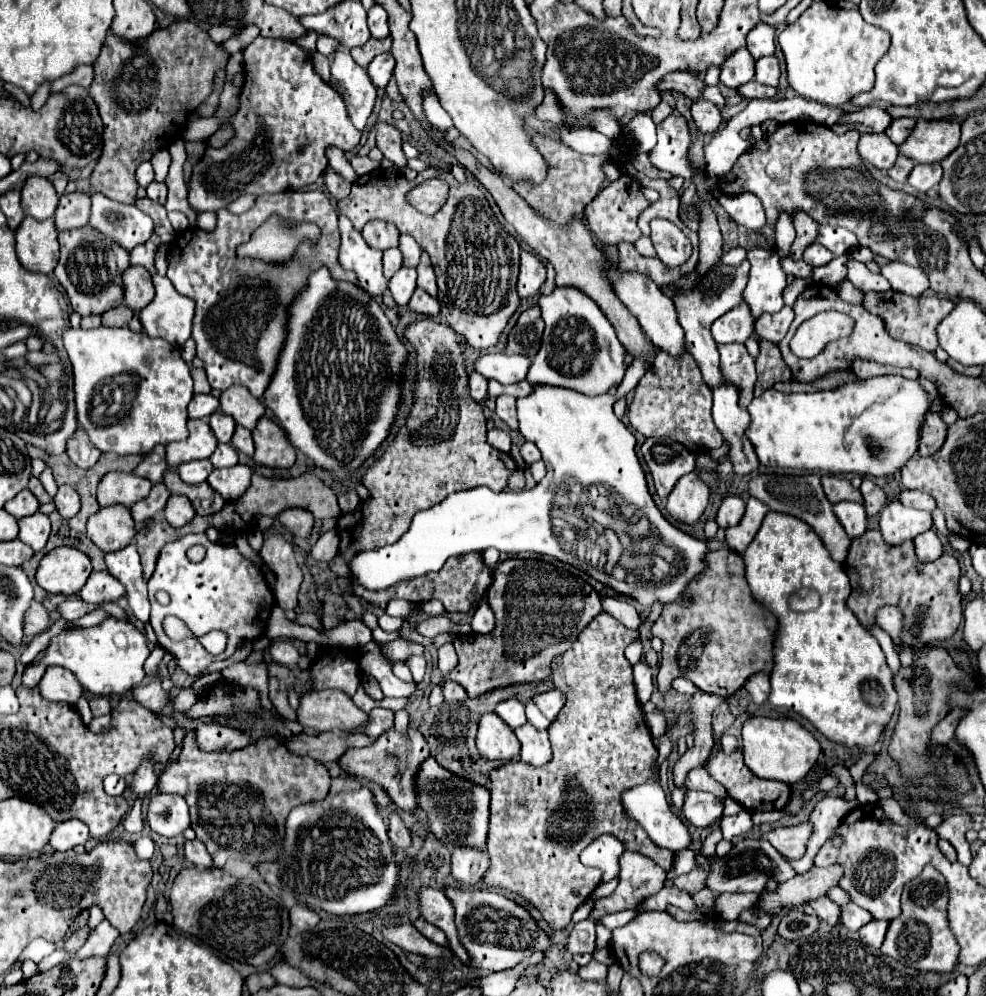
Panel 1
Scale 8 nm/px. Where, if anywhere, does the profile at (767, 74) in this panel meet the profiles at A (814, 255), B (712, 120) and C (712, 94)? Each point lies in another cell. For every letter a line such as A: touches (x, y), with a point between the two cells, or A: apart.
A: apart
B: apart
C: apart

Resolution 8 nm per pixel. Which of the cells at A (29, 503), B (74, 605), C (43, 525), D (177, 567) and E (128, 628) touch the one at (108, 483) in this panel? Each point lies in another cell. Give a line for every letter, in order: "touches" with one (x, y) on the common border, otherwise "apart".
A: apart
B: apart
C: apart
D: apart
E: apart

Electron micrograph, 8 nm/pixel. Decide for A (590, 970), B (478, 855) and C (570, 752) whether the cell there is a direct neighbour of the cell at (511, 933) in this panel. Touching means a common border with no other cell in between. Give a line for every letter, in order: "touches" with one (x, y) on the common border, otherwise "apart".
A: apart
B: touches (465, 886)
C: touches (496, 889)

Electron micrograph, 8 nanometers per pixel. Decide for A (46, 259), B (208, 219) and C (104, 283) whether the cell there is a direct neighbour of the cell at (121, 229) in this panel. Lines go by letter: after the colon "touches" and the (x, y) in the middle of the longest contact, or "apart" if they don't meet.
A: apart
B: apart
C: touches (108, 237)

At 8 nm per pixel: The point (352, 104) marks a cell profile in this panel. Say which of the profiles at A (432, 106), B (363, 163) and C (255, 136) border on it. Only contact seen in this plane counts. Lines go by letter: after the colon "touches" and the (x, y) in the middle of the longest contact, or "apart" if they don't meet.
A: apart
B: apart
C: touches (349, 117)

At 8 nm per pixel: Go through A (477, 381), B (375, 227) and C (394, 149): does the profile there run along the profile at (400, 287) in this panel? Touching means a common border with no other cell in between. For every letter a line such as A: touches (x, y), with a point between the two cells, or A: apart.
A: apart
B: apart
C: apart

